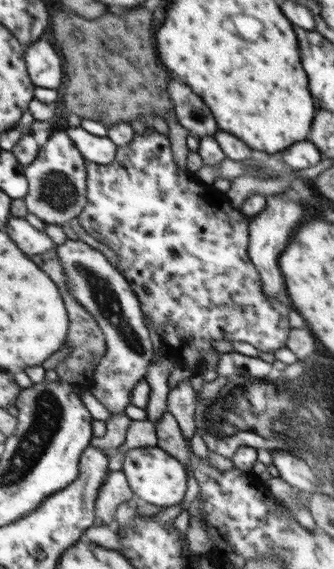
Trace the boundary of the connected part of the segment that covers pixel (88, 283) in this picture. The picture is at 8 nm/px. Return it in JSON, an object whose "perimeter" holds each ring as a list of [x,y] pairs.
{"perimeter":[[[67,239],[56,248],[56,252],[62,263],[68,292],[96,319],[106,337],[106,352],[95,369],[89,389],[112,416],[125,414],[133,389],[145,379],[147,367],[154,363],[155,357],[149,329],[143,322],[140,301],[124,275],[112,266],[101,251],[91,248],[83,240]]]}

